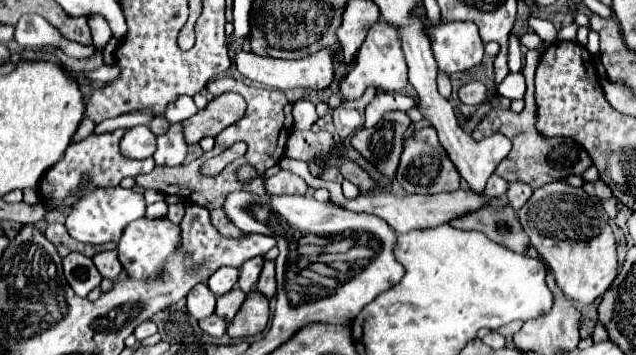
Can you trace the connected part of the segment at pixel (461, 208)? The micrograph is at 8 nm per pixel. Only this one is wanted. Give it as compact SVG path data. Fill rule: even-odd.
M283 157L279 160L279 164L282 170L289 170L301 176L309 187L314 189L327 188L331 192L331 202L339 202L339 204L343 204L343 208L353 210L353 212L375 214L375 216L387 220L387 224L391 224L391 228L395 228L395 232L425 230L425 228L435 228L435 226L441 226L441 224L449 224L455 218L461 218L461 216L465 216L469 212L475 212L475 210L487 206L487 202L493 200L493 198L505 198L505 192L509 188L507 180L503 180L497 174L493 174L487 180L485 192L481 192L481 194L477 194L473 190L455 190L455 192L443 192L443 194L433 194L433 196L411 196L411 194L395 196L395 194L369 192L369 194L359 194L353 200L347 200L343 195L342 186L339 182L329 182L312 176L306 162Z

